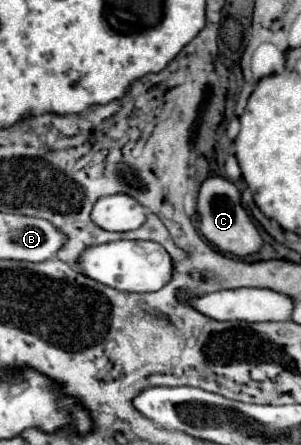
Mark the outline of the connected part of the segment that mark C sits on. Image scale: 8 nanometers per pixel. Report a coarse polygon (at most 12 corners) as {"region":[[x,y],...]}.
{"region":[[229,179],[199,189],[199,231],[223,253],[263,245]]}

